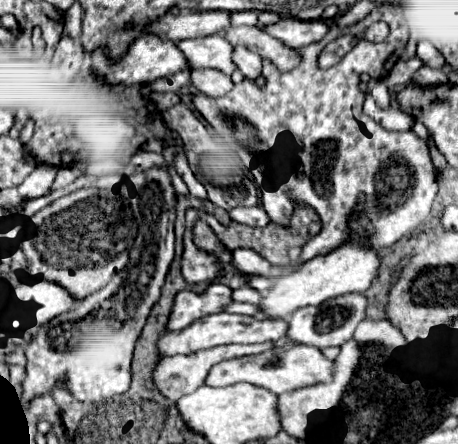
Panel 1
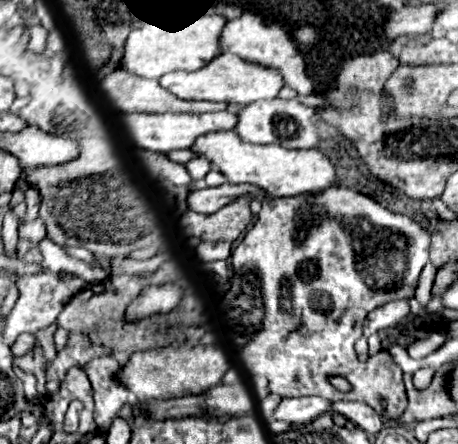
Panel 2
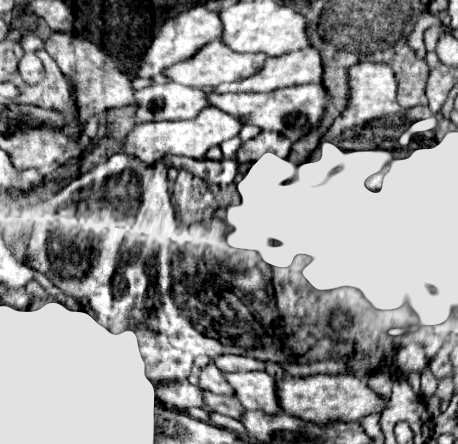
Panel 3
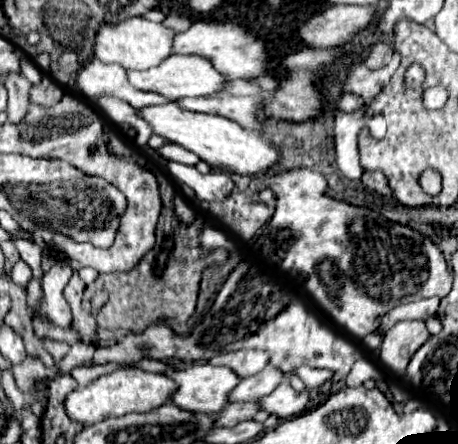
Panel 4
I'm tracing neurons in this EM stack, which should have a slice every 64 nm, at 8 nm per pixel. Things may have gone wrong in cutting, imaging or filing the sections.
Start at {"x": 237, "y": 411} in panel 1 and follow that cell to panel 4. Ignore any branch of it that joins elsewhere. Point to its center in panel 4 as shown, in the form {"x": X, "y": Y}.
{"x": 136, "y": 44}

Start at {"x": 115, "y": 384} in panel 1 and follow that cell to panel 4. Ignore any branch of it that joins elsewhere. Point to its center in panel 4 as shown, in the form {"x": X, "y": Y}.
{"x": 65, "y": 131}

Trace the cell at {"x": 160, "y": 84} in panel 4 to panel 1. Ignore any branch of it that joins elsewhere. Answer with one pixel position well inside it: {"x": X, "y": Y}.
{"x": 284, "y": 368}

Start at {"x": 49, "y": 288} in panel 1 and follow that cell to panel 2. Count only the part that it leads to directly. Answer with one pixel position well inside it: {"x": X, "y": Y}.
{"x": 35, "y": 149}

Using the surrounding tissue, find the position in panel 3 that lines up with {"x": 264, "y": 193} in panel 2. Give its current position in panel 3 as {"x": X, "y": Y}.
{"x": 166, "y": 165}

